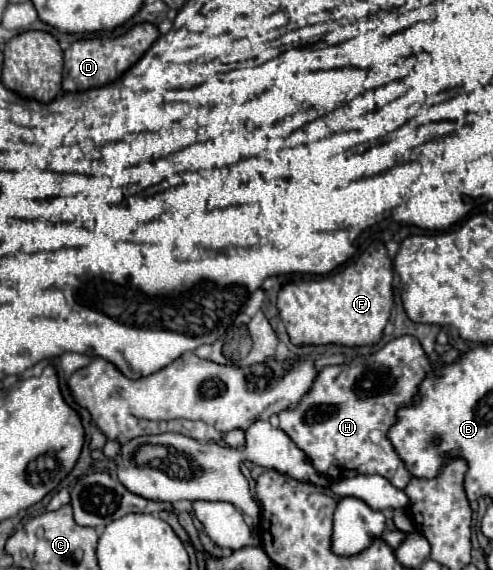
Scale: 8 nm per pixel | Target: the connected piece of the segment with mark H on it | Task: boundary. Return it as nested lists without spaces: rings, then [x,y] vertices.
[[[400,336],[390,340],[384,348],[378,352],[372,352],[368,356],[358,356],[348,364],[340,366],[326,366],[320,370],[318,378],[314,380],[314,386],[302,398],[298,408],[294,410],[284,410],[280,416],[280,430],[288,434],[288,438],[306,454],[310,464],[316,468],[326,478],[340,480],[346,476],[358,476],[358,474],[380,474],[388,478],[395,487],[403,490],[411,480],[411,475],[404,465],[404,462],[398,458],[392,442],[386,442],[390,426],[396,422],[398,410],[406,408],[412,404],[414,396],[418,394],[418,388],[422,380],[426,378],[428,372],[432,372],[432,364],[422,350],[420,342],[414,336]]]

